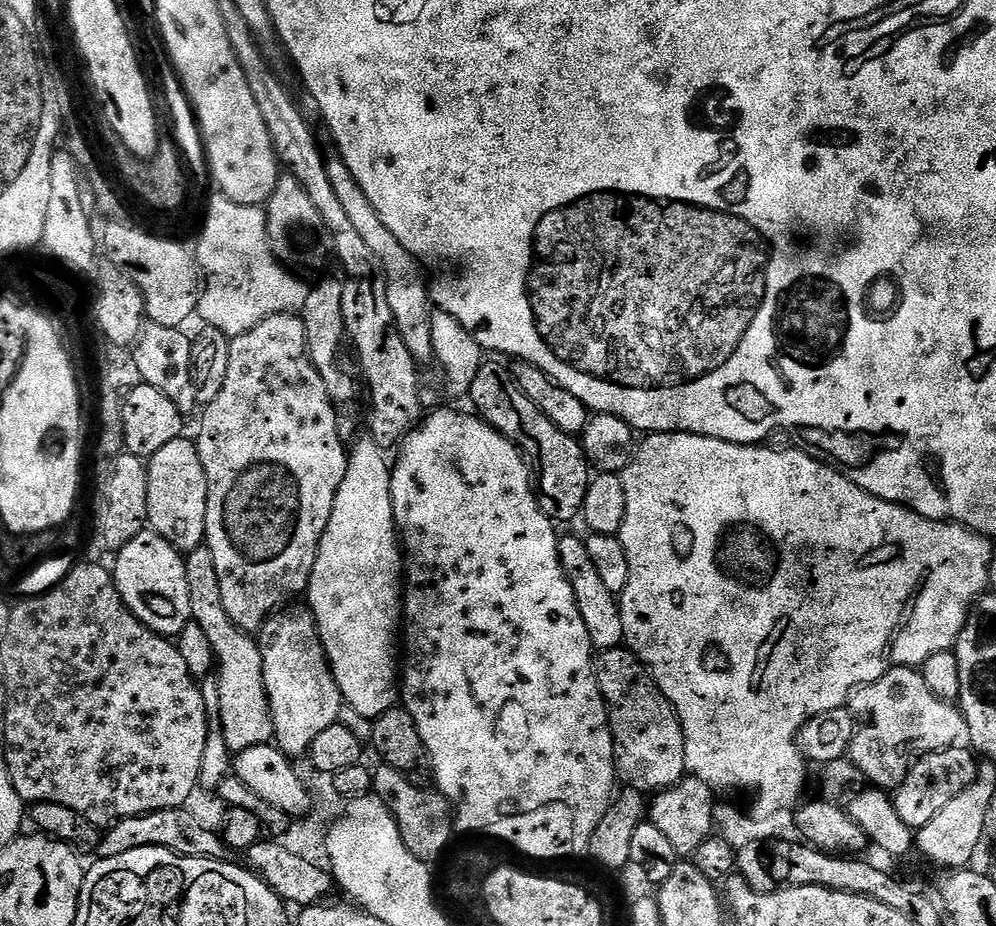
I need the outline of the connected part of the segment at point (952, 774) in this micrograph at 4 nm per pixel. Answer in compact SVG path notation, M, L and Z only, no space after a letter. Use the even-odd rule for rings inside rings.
M955 747L924 756L917 764L913 764L906 779L894 790L898 818L902 818L902 822L906 822L906 826L913 830L930 823L942 806L950 802L950 798L958 798L966 786L975 782L978 775L975 759L977 757L968 748Z

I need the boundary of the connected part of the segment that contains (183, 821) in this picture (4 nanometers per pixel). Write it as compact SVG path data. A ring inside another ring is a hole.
M171 808L161 812L148 812L145 816L128 816L118 820L101 835L100 844L95 850L99 859L118 858L118 854L126 854L126 850L139 848L165 848L179 856L193 856L207 860L231 861L234 856L233 849L224 843L219 835L216 836L200 824L196 816L191 816L184 808Z

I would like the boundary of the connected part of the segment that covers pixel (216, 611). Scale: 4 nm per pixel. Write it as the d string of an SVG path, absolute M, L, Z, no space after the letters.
M207 546L196 548L186 556L186 578L190 582L190 606L192 607L192 619L210 638L210 646L216 655L218 676L220 672L220 717L222 718L222 730L226 738L226 746L229 752L239 754L248 748L259 744L269 743L273 739L272 711L268 705L268 695L264 685L262 674L262 654L259 643L249 633L233 622L230 614L226 614L226 606L222 606L222 586L218 582L218 570L214 570L214 554L210 554Z

